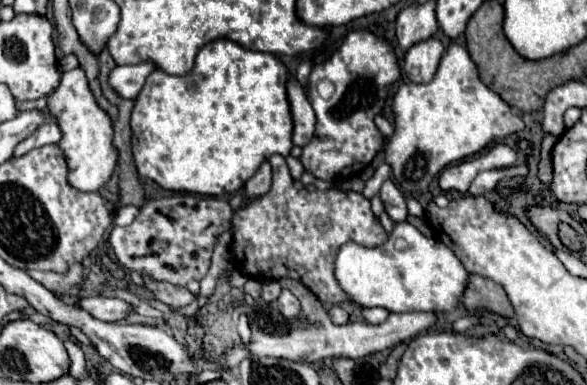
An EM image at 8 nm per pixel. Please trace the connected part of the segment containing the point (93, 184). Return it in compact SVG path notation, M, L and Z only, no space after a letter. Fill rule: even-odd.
M75 68L71 72L63 72L61 84L57 90L47 98L47 112L55 116L57 126L61 128L59 148L67 162L67 182L79 192L97 192L105 186L117 166L117 150L113 146L113 126L107 116L95 102L87 78L83 70Z

